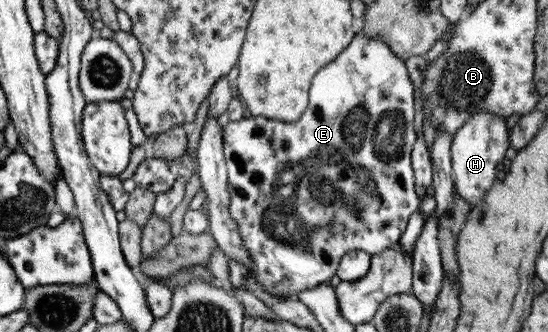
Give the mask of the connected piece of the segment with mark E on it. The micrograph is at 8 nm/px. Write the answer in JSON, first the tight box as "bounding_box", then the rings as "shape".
{"bounding_box":[222,30,420,299],"shape":[[[359,30],[351,43],[331,63],[322,67],[312,79],[309,89],[309,105],[303,115],[293,123],[286,124],[278,119],[262,116],[241,118],[230,121],[222,129],[224,158],[228,169],[228,190],[230,193],[229,211],[239,226],[241,241],[253,260],[253,276],[265,291],[279,299],[288,299],[297,295],[299,290],[311,289],[319,284],[329,282],[337,273],[342,257],[351,250],[363,250],[370,256],[380,254],[399,243],[409,218],[419,208],[420,197],[415,191],[415,176],[412,168],[411,152],[416,140],[413,118],[415,117],[414,87],[407,73],[405,60],[398,58],[391,48],[381,39],[369,39]]]}

